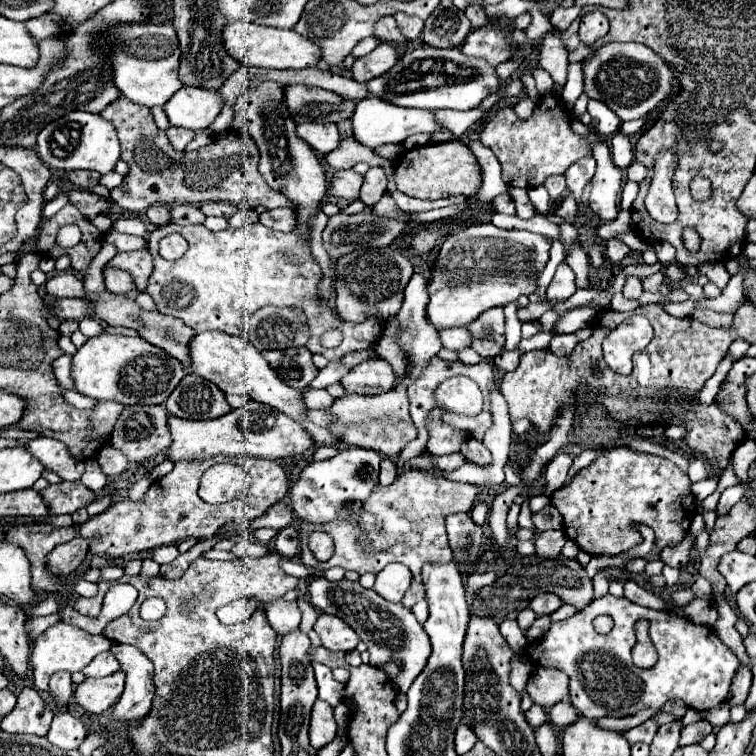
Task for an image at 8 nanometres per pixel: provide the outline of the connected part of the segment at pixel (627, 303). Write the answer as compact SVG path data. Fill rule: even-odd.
M618 293L618 295L612 297L610 309L612 309L612 311L620 311L620 313L624 313L624 311L630 311L630 313L632 313L632 311L638 309L638 301L630 301L630 299L626 299L622 293Z

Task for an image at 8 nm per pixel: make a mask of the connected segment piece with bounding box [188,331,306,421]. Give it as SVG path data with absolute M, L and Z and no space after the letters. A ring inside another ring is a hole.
M206 331L206 333L196 333L190 341L190 365L192 371L200 377L206 377L208 381L216 383L226 395L236 393L244 395L248 399L266 403L288 417L296 421L304 421L306 407L302 403L302 391L296 391L288 385L284 385L276 373L270 369L268 361L260 355L260 351L250 345L244 337L240 335L228 335L222 331Z

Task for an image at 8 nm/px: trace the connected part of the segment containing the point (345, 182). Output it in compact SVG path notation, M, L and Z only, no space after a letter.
M346 169L346 171L336 171L334 173L334 181L332 181L330 191L338 199L356 201L360 185L362 185L362 175L354 173L352 169Z

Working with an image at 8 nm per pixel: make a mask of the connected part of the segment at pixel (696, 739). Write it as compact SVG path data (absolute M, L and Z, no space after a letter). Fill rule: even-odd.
M696 721L692 725L682 727L680 731L680 745L692 745L692 743L700 743L708 733L712 733L714 727L708 721Z

